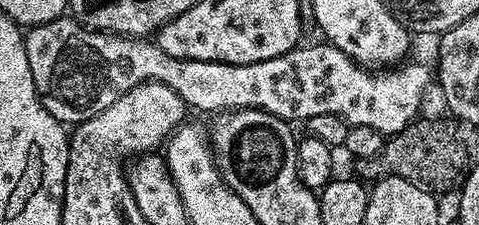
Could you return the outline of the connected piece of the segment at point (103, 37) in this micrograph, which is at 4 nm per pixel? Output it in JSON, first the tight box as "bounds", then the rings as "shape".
{"bounds":[25,16,432,136],"shape":[[[63,16],[52,20],[48,24],[40,24],[39,26],[31,26],[25,31],[26,51],[28,52],[28,64],[32,67],[32,78],[36,84],[39,95],[41,97],[44,108],[48,112],[52,112],[55,123],[58,124],[77,124],[86,122],[92,116],[96,116],[100,112],[104,112],[104,108],[108,108],[108,104],[116,104],[116,100],[120,100],[120,96],[124,96],[124,92],[128,92],[132,88],[136,88],[145,82],[164,82],[168,84],[178,95],[186,101],[187,107],[198,110],[214,110],[213,112],[229,112],[231,110],[263,110],[277,118],[284,118],[291,124],[301,123],[303,120],[312,116],[324,116],[325,114],[335,114],[346,121],[346,125],[367,126],[368,128],[376,128],[376,132],[380,132],[384,136],[393,136],[399,134],[402,129],[409,126],[411,122],[419,117],[418,109],[422,106],[422,97],[426,94],[430,82],[432,86],[432,74],[430,78],[430,70],[422,62],[410,62],[406,60],[397,68],[370,68],[361,66],[356,60],[352,60],[352,56],[348,56],[344,52],[340,52],[340,48],[329,44],[321,44],[322,46],[306,46],[307,44],[299,44],[293,50],[284,52],[284,56],[272,56],[272,60],[260,60],[256,64],[224,64],[223,62],[209,62],[208,60],[184,60],[176,56],[168,56],[168,52],[160,49],[157,41],[147,40],[146,38],[128,38],[121,34],[104,34],[101,30],[90,30],[86,26],[79,24],[72,16]]]}

